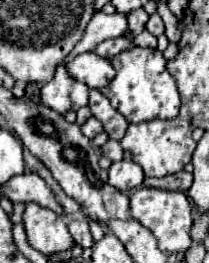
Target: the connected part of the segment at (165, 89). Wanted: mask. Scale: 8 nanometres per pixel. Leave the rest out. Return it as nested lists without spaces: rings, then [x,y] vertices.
[[[132,46],[116,54],[110,62],[116,70],[116,76],[108,86],[102,88],[102,94],[110,100],[112,108],[118,110],[130,124],[150,122],[158,118],[160,120],[176,118],[180,110],[180,96],[174,78],[166,70],[166,58],[158,50]]]

